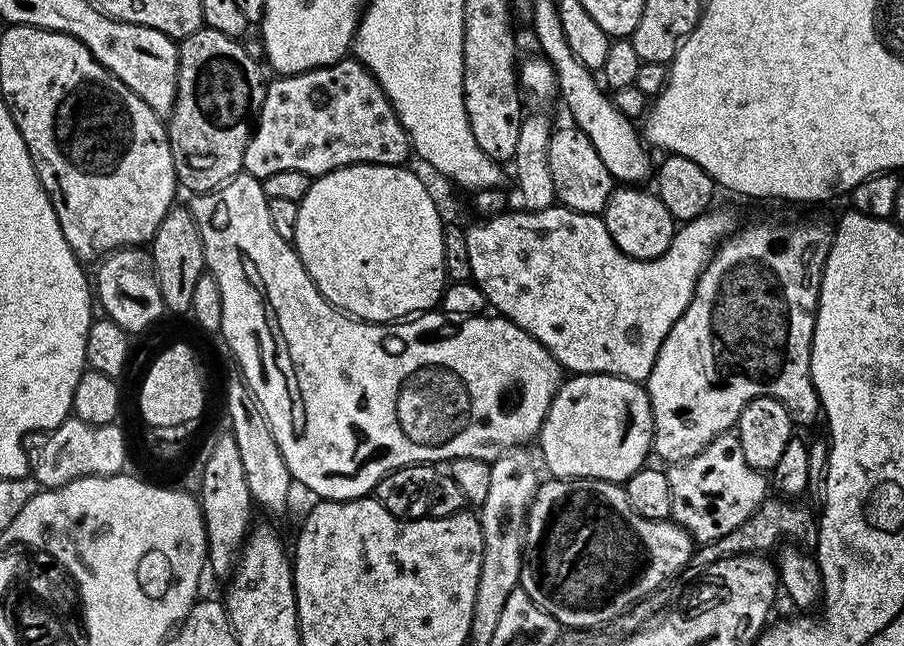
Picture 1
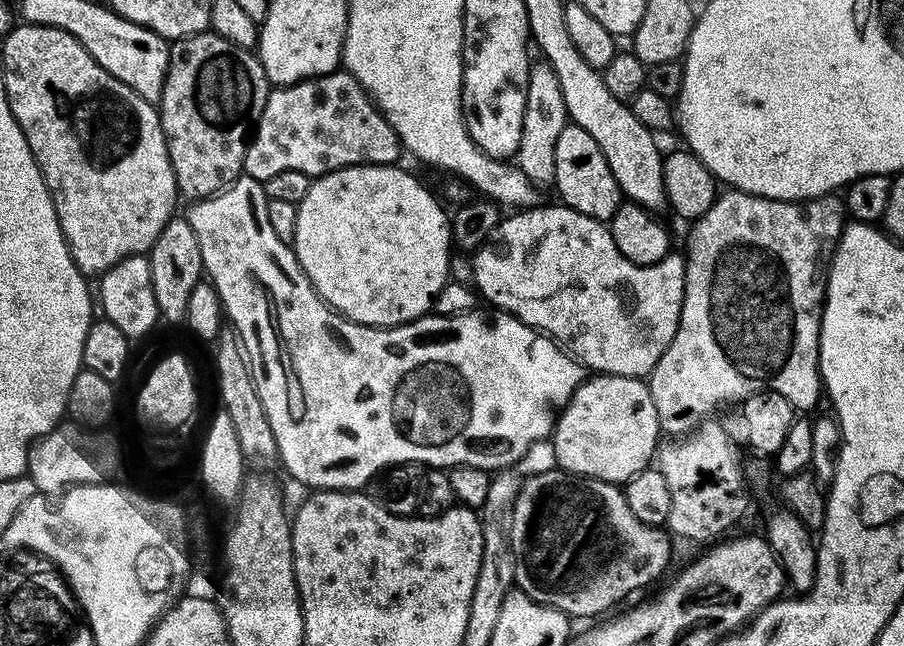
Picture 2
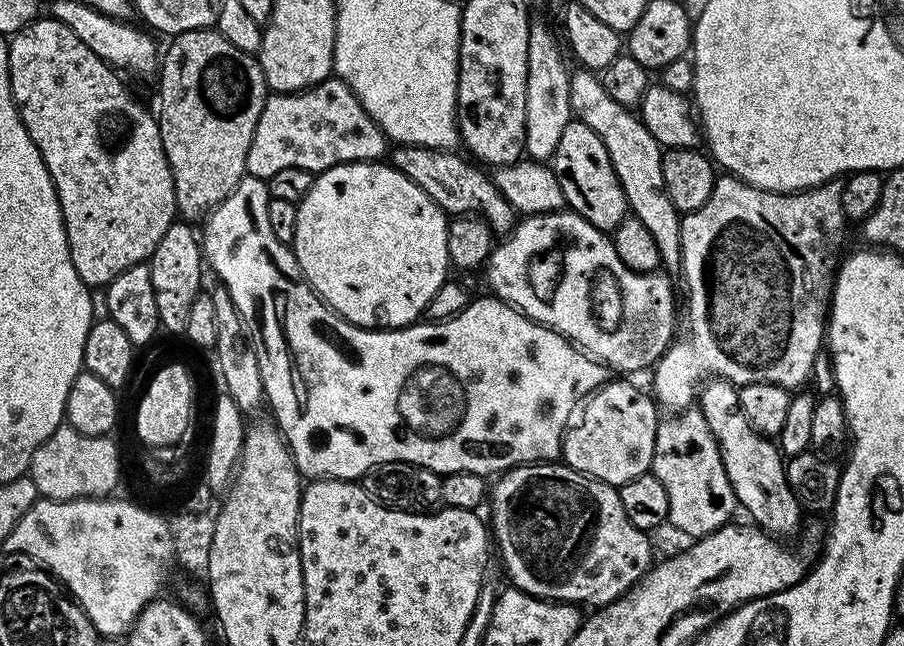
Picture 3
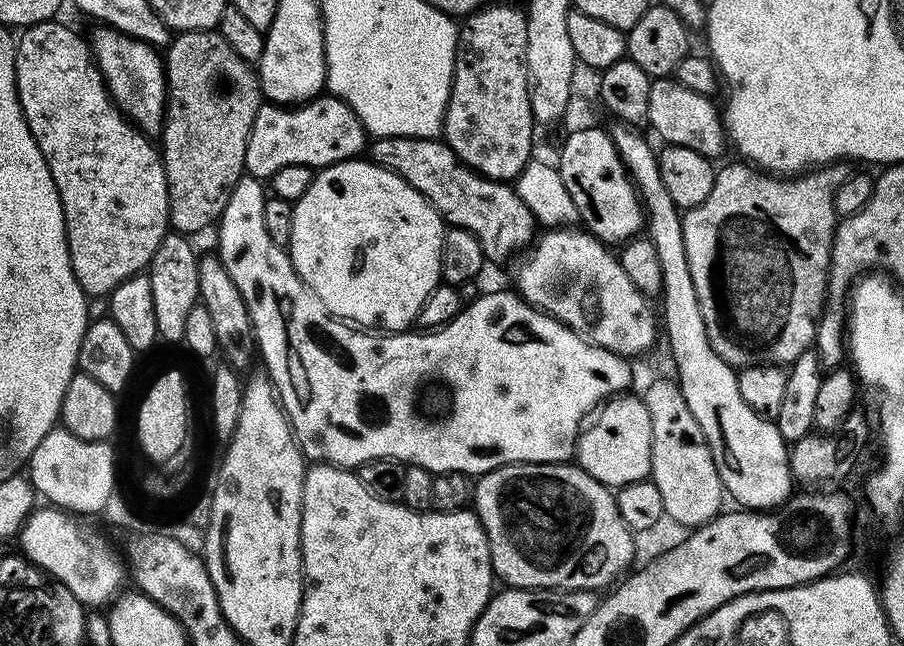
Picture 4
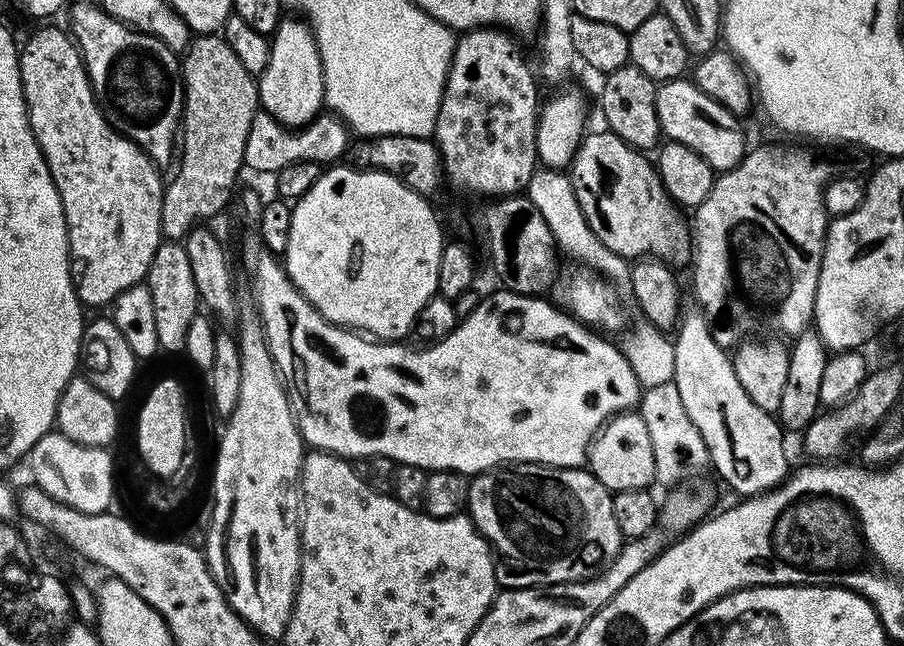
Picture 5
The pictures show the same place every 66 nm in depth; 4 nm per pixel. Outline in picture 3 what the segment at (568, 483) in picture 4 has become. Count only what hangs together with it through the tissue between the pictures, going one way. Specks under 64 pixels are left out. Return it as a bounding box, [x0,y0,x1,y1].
[490,462,653,606]

